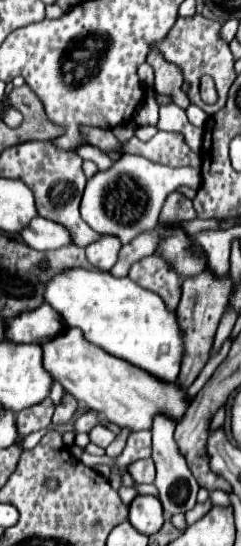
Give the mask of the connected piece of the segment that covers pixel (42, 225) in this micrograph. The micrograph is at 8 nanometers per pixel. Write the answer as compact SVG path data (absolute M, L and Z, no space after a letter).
M33 219L25 231L21 231L21 237L25 243L37 251L47 249L59 249L65 245L71 245L73 239L69 235L67 227L61 227L59 223L53 223L49 219Z

